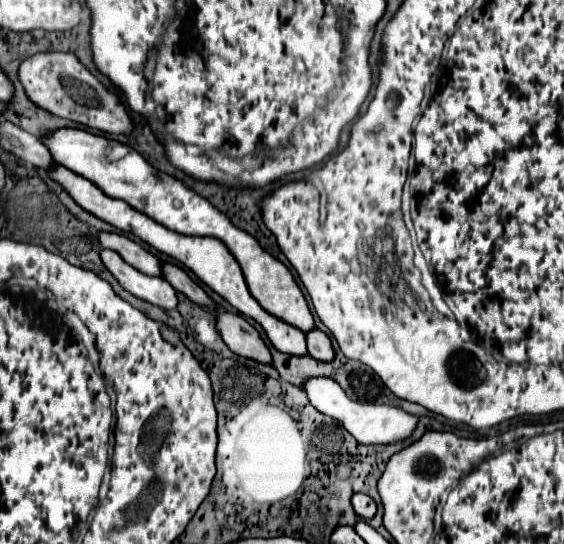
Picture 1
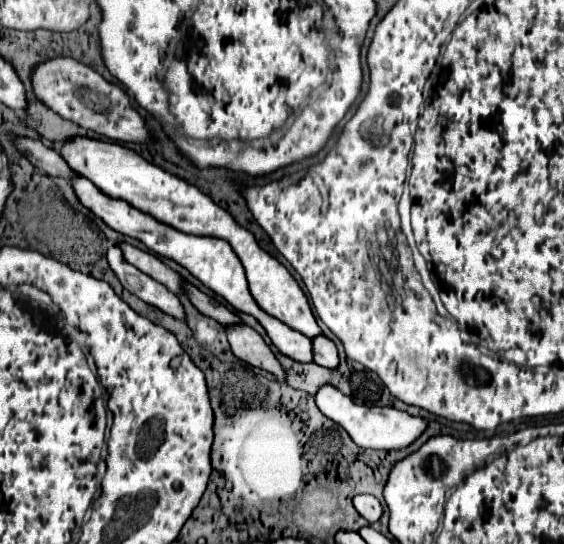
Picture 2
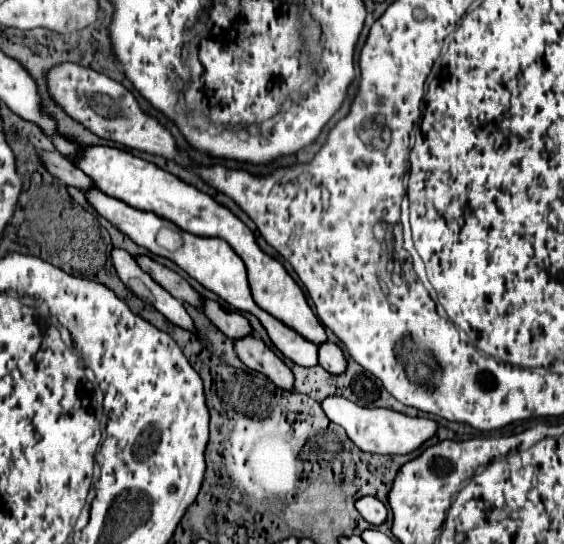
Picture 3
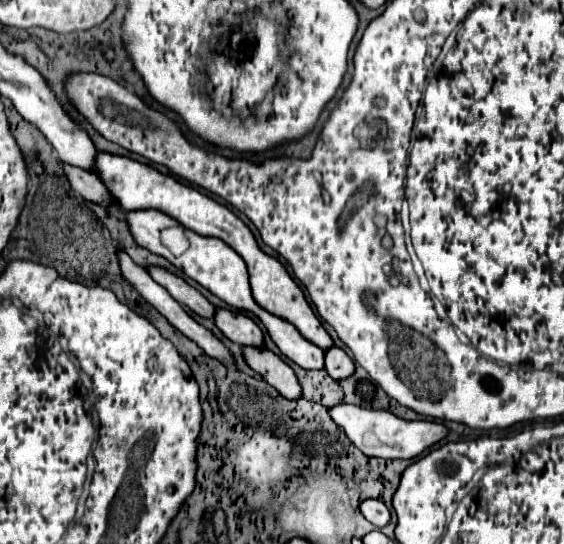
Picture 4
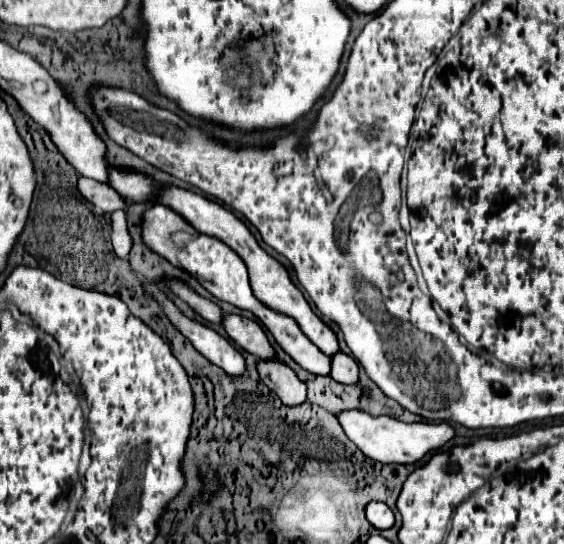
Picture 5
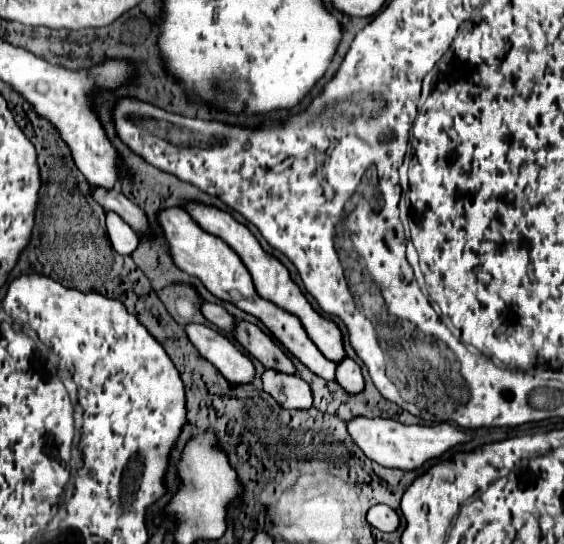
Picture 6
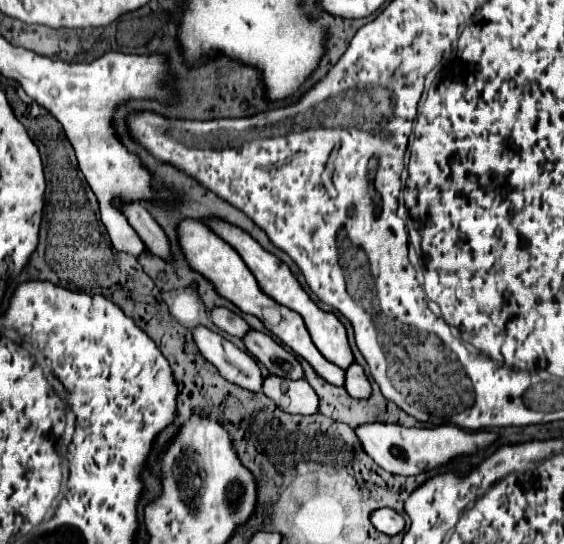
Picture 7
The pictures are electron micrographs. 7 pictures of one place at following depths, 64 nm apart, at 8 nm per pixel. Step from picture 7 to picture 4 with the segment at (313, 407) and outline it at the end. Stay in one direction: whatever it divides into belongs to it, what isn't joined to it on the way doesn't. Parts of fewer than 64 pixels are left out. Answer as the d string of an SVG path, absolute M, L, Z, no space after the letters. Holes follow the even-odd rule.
M242 346L242 354L246 364L258 372L270 386L274 386L284 398L298 398L300 396L300 384L296 380L294 370L282 362L274 352L268 348L256 348L256 346Z

